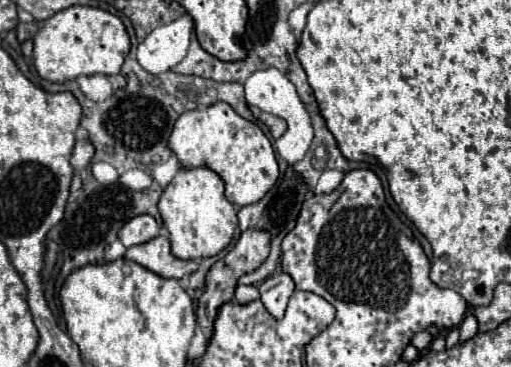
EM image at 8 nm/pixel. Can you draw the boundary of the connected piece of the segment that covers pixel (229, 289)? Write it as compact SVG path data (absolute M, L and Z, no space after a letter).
M247 228L245 232L241 232L237 244L227 252L227 256L223 256L223 260L217 260L211 270L205 276L205 292L201 294L199 302L197 302L197 324L201 326L201 330L205 332L205 336L211 336L211 328L213 328L213 320L217 314L217 306L221 306L227 300L233 300L235 294L235 286L239 276L253 272L255 268L259 268L259 264L263 264L263 260L267 260L267 252L271 248L271 234L267 230L255 230L255 228Z

